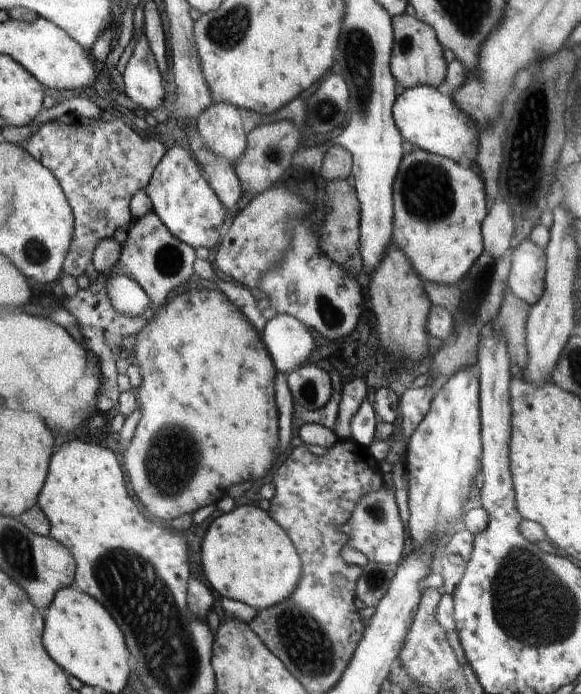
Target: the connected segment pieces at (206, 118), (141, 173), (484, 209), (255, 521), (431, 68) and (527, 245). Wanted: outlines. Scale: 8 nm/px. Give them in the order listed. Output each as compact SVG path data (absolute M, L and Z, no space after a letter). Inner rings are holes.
M212 100L206 110L196 118L196 130L204 146L226 158L234 166L246 152L246 133L242 127L241 110L224 100Z
M74 113L42 123L21 147L54 172L70 203L74 232L61 274L75 278L85 274L98 242L113 238L117 229L127 231L133 224L130 200L138 190L148 186L152 172L166 150L162 142L153 136L142 138L134 132L130 120L117 118L104 122L100 118L86 118Z
M415 147L410 154L402 157L396 173L393 192L393 219L391 242L406 254L416 274L425 282L456 285L472 268L478 256L484 253L484 239L481 226L488 214L489 206L480 175L465 163L426 152Z
M243 505L220 514L210 524L201 545L201 562L210 586L223 596L262 611L286 600L302 572L290 537L259 506Z
M406 13L392 17L393 40L390 70L396 82L404 88L428 85L438 88L446 80L447 66L444 48L438 42L435 30Z
M527 237L516 248L511 249L509 255L507 286L514 292L514 296L534 306L544 294L545 249Z

